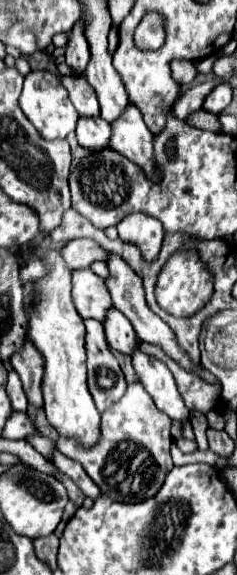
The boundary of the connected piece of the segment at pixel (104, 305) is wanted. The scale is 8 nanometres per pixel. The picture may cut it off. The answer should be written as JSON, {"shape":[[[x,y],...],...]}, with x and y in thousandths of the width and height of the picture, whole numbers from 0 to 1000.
{"shape":[[[384,468],[308,471],[308,527],[350,555],[443,558],[451,541],[477,537],[477,520],[443,485]]]}

